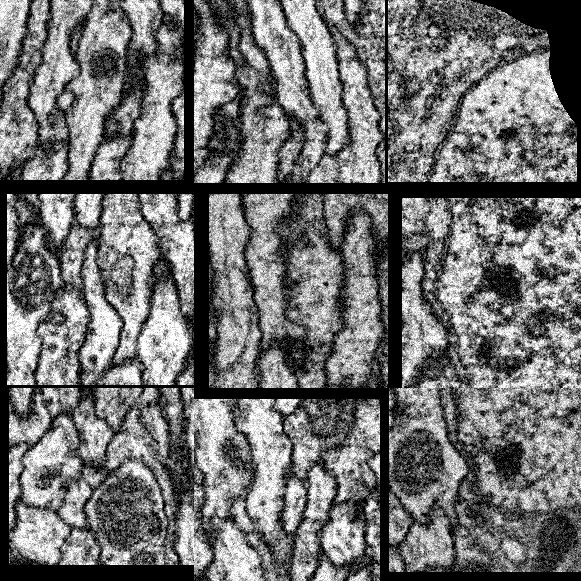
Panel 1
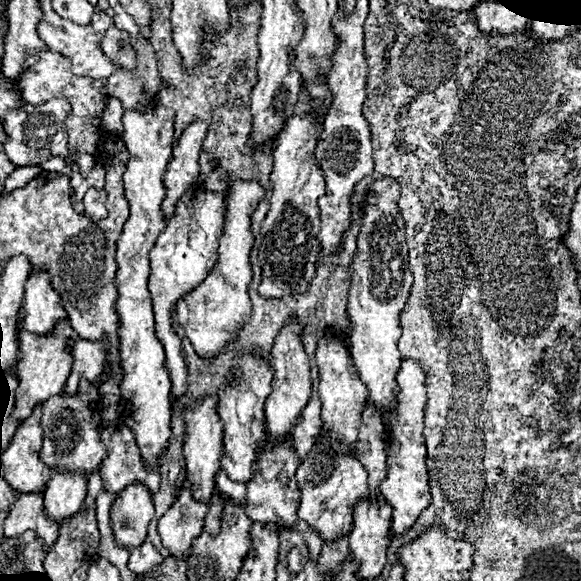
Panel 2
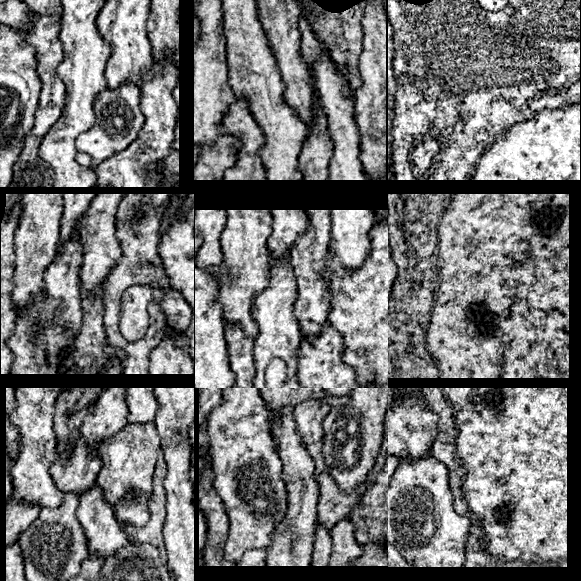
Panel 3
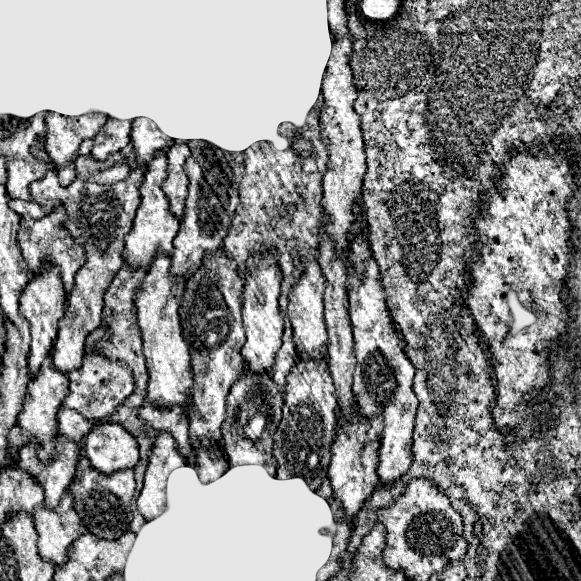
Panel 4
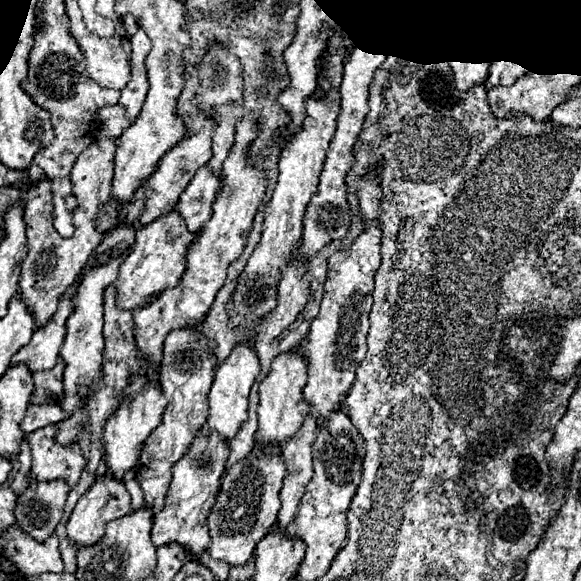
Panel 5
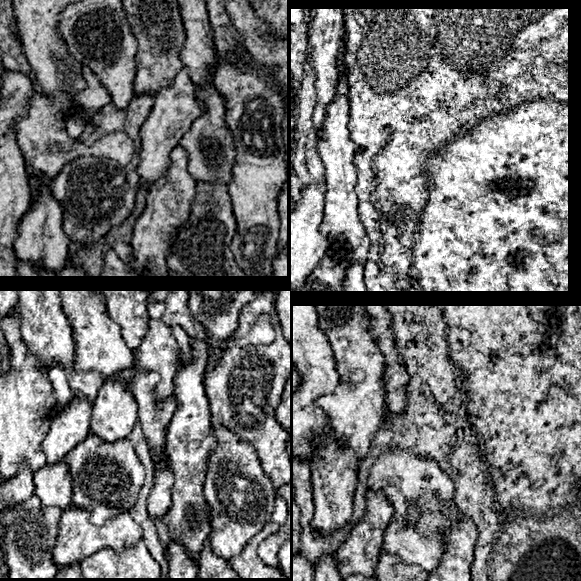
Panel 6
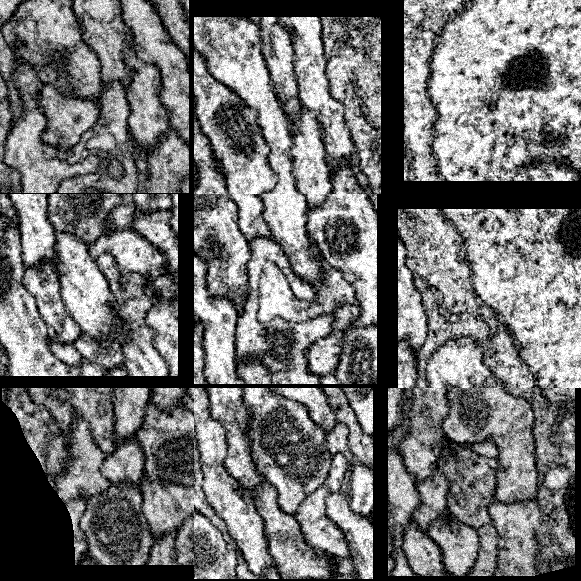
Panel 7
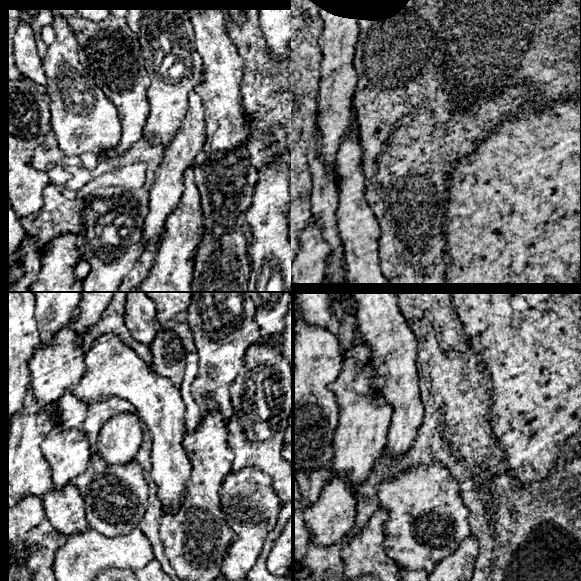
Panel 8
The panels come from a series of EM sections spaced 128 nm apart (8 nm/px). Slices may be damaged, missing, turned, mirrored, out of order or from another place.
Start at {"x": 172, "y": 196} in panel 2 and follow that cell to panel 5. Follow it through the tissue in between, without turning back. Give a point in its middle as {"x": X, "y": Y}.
{"x": 174, "y": 171}

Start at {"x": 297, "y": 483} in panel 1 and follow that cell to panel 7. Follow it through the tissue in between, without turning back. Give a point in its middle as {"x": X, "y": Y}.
{"x": 364, "y": 500}

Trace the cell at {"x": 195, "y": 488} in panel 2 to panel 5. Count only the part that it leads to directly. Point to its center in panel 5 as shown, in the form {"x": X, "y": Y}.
{"x": 143, "y": 406}

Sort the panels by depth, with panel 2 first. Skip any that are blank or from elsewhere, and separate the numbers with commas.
2, 5, 4, 8, 6, 7, 3, 1

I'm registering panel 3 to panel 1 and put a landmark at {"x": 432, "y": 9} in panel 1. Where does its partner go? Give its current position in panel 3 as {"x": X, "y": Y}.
{"x": 455, "y": 61}

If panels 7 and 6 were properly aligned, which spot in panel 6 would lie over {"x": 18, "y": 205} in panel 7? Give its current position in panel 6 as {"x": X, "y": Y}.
{"x": 29, "y": 177}

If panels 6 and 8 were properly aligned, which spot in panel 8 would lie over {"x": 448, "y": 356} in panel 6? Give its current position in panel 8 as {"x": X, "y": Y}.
{"x": 450, "y": 344}

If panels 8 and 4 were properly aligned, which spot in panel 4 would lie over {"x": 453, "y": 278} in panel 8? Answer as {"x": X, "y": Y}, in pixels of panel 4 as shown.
{"x": 455, "y": 286}

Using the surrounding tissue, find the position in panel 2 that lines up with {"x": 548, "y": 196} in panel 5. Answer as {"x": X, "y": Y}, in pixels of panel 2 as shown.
{"x": 554, "y": 81}

